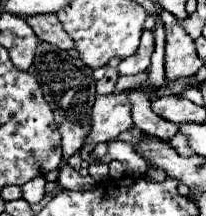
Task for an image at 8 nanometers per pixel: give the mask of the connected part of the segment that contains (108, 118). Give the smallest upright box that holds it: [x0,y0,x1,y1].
[87,93,133,143]

